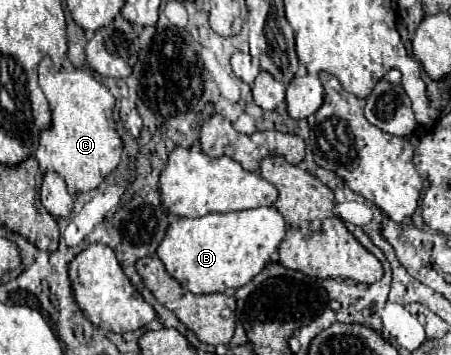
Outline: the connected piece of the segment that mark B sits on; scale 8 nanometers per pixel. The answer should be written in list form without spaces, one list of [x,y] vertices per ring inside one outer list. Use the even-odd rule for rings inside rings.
[[[261,206],[241,212],[205,214],[201,218],[179,218],[167,228],[157,256],[185,290],[193,294],[213,294],[251,282],[253,276],[265,268],[271,254],[277,252],[283,238],[283,216],[275,206]]]

